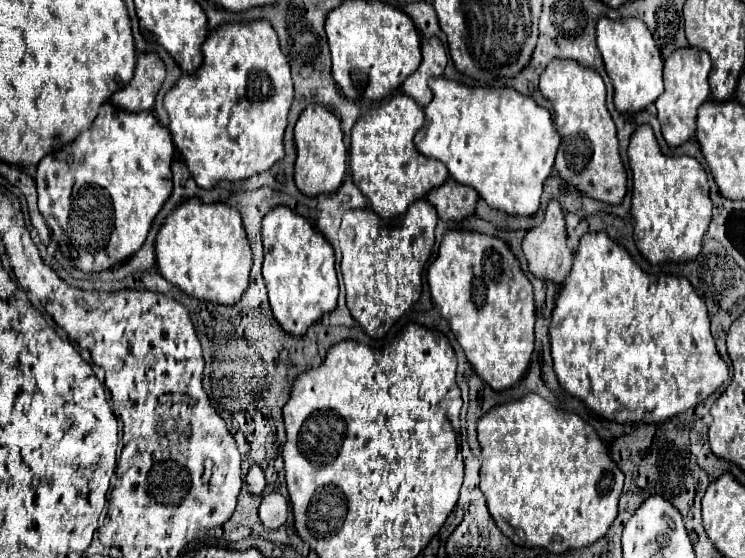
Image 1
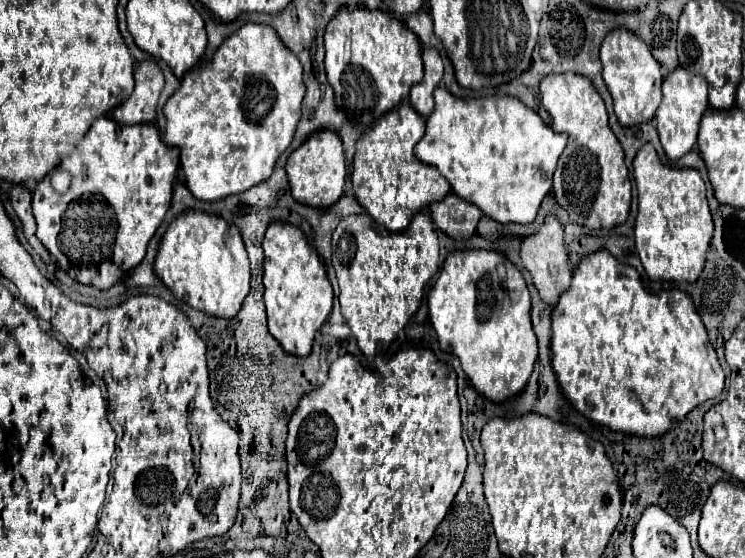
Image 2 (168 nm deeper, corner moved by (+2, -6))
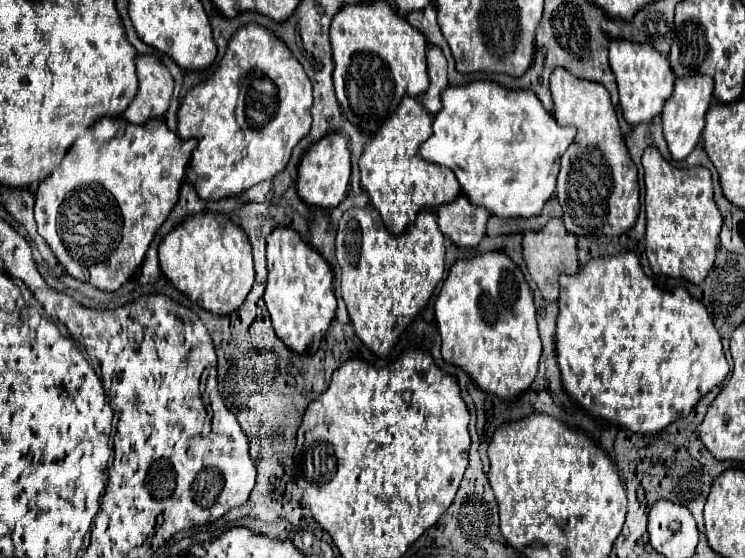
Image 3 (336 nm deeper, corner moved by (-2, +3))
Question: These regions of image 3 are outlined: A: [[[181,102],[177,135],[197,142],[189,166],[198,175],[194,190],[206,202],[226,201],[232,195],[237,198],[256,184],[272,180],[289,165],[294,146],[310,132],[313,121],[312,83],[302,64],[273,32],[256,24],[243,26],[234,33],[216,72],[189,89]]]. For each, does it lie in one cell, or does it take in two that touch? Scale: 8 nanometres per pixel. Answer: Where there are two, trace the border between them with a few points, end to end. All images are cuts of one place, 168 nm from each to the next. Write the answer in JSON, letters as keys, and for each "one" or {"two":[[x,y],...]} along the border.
{"A":"one"}

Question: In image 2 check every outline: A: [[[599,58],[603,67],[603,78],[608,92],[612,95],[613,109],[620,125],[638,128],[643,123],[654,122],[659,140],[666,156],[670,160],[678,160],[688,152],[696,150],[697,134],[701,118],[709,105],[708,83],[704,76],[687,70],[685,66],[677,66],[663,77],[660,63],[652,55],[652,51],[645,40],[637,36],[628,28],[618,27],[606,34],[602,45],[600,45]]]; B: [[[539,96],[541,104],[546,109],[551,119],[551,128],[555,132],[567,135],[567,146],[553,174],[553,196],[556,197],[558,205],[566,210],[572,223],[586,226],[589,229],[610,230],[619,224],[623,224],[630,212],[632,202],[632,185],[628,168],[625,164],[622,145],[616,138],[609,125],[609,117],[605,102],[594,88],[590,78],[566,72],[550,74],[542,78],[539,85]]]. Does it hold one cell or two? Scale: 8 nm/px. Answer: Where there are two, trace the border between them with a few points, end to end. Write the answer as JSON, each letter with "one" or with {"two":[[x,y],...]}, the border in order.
{"A":{"two":[[663,77],[660,84],[662,97],[655,109],[654,121]]},"B":"one"}

